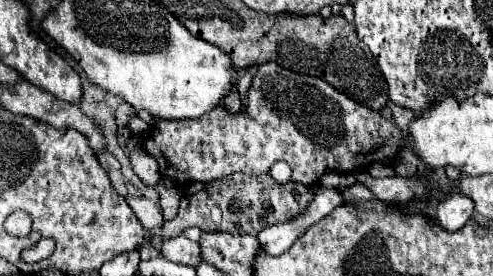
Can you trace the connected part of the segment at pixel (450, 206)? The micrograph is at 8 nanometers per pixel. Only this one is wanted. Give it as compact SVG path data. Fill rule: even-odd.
M454 193L438 203L436 207L436 221L446 231L458 231L466 225L466 221L474 213L474 203L470 197Z

